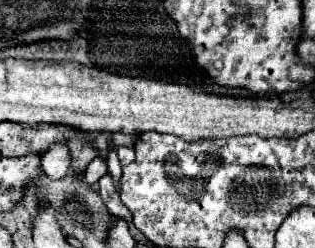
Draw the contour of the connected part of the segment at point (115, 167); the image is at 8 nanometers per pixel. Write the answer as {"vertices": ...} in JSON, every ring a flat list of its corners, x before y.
{"vertices":[[111,148,109,152,109,160,107,160,107,170,115,182,115,190,119,192,119,176,121,176,121,164,117,160,117,154,115,154,115,148]]}

